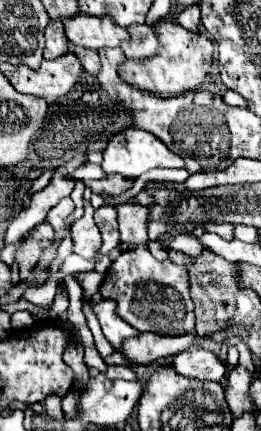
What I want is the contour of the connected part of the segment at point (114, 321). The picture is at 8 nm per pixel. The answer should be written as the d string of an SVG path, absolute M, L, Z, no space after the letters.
M103 299L99 305L93 305L93 311L101 323L103 335L107 337L107 341L113 345L113 349L121 349L125 339L137 337L139 333L129 327L117 313L115 313L115 303L109 299Z

